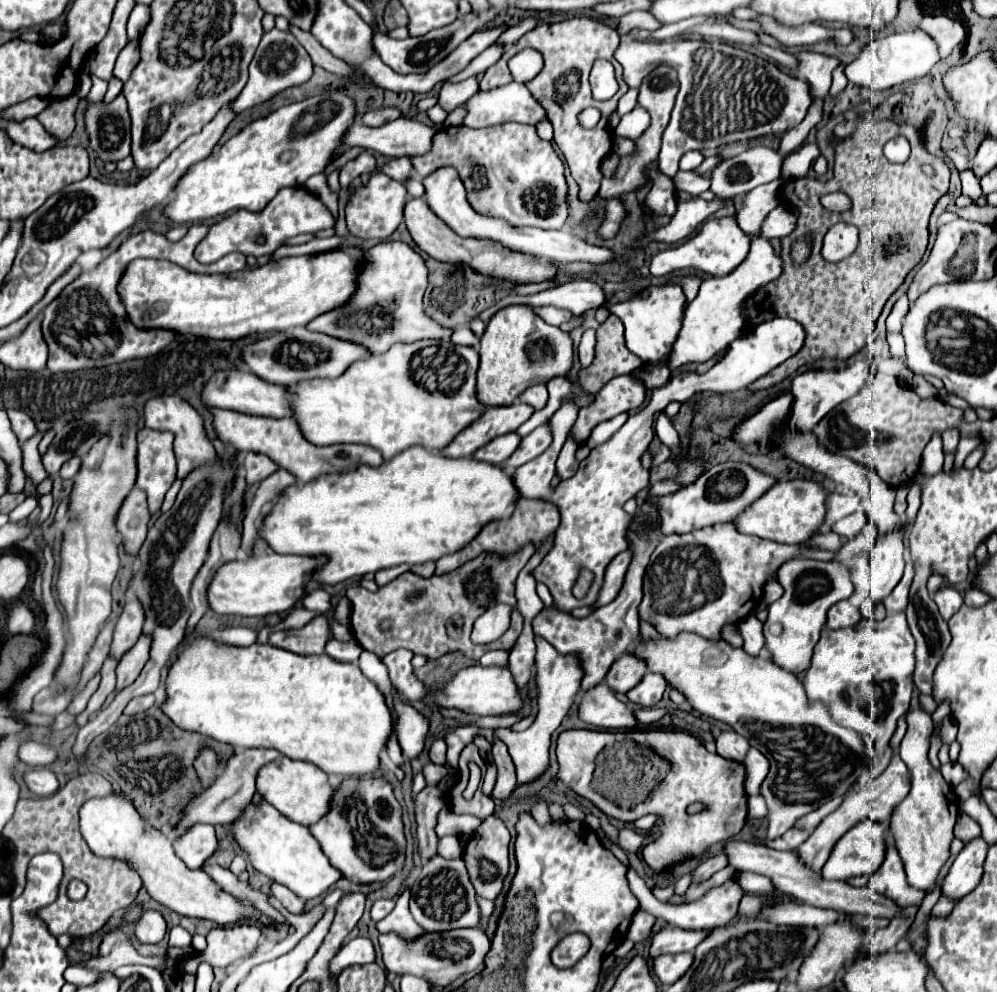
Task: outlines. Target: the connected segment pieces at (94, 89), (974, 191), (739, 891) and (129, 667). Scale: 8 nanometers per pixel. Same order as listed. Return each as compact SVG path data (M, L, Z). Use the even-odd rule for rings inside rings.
M85 61L82 68L82 73L87 74L91 78L93 83L90 92L86 97L86 100L88 102L98 102L103 100L107 91L108 83L104 80L97 78L90 72L88 61Z
M967 168L961 172L961 184L963 184L963 194L971 196L973 200L977 200L981 196L981 188L979 188L979 178Z
M633 866L627 868L627 882L629 882L629 888L631 892L639 898L641 902L641 908L649 910L651 914L655 914L657 918L663 918L667 920L671 926L677 926L677 928L717 928L717 926L725 926L729 924L731 918L735 918L737 914L737 906L743 898L743 888L735 882L735 880L727 880L725 884L717 886L717 888L711 888L703 898L695 900L695 902L689 902L689 904L665 904L665 902L659 902L647 888L647 884L639 878L639 874L635 872Z
M141 634L137 644L121 656L121 662L117 666L117 690L121 690L121 688L135 682L135 678L143 670L143 664L147 662L149 648L151 648L151 638Z

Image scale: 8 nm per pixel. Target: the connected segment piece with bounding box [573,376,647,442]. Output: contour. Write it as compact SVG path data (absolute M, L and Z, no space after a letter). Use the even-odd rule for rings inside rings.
M617 376L605 384L596 394L591 406L579 412L579 418L573 426L575 440L585 442L593 426L603 420L609 420L621 412L637 410L645 398L647 390L629 376Z

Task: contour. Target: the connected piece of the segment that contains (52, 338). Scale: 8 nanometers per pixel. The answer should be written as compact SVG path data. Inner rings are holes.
M191 224L189 232L179 240L171 242L165 234L145 230L133 234L125 240L115 252L111 252L97 268L89 272L81 272L77 280L63 288L63 292L45 308L43 312L43 336L49 346L47 368L51 372L77 372L83 368L103 368L135 358L147 358L159 354L171 340L175 340L175 332L165 328L135 328L131 324L123 302L117 292L117 284L135 258L161 258L179 264L185 270L197 274L231 274L245 268L243 254L229 254L229 258L221 258L209 266L199 264L193 258L195 246L207 236L207 224Z

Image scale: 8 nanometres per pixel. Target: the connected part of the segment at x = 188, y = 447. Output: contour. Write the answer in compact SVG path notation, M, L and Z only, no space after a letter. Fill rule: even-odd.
M183 398L147 400L147 406L143 406L143 420L145 420L147 428L169 430L175 434L175 456L177 456L177 476L179 478L185 478L199 464L211 464L217 460L215 448L207 436L205 426L203 426L203 416Z

